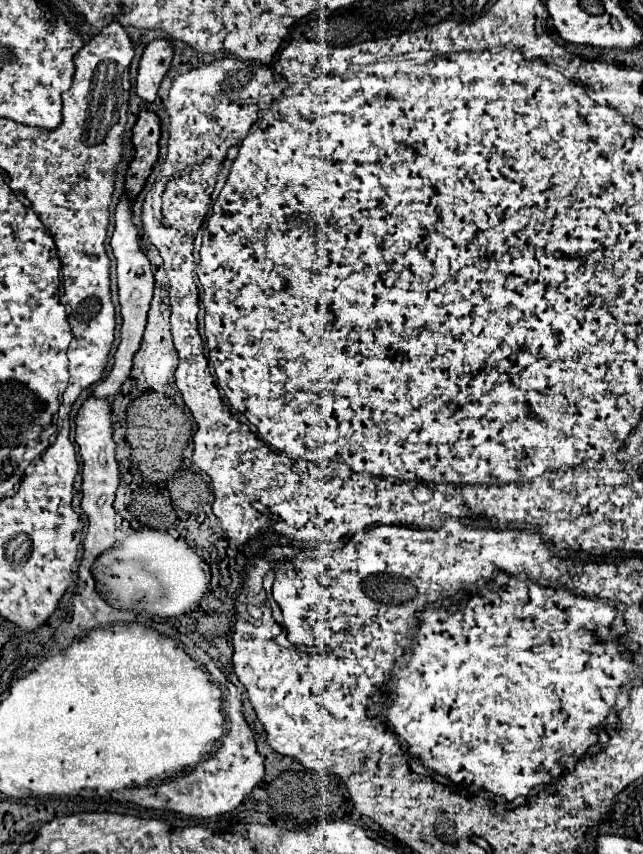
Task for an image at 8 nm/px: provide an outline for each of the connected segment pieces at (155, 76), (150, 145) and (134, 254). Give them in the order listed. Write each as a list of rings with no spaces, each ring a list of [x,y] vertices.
[[[168,38],[154,40],[146,46],[140,60],[138,78],[136,78],[136,94],[144,102],[154,102],[158,86],[170,68],[172,54],[174,54],[174,48]]]
[[[142,110],[138,116],[138,122],[134,126],[134,160],[130,162],[130,170],[126,174],[126,192],[130,196],[136,196],[146,178],[150,176],[156,160],[158,160],[158,140],[160,140],[160,118],[152,110]]]
[[[124,194],[116,206],[116,228],[110,240],[116,264],[118,264],[118,298],[120,298],[120,312],[122,312],[122,328],[120,328],[120,344],[118,350],[114,354],[114,364],[112,370],[108,372],[108,376],[96,386],[96,390],[92,392],[96,398],[104,398],[104,396],[116,396],[120,392],[122,382],[128,378],[130,368],[132,368],[132,358],[142,342],[142,332],[146,326],[146,316],[148,316],[148,308],[150,308],[150,300],[152,300],[152,290],[154,290],[154,276],[152,276],[152,266],[148,262],[148,258],[144,256],[144,252],[140,250],[138,244],[138,228],[132,220],[132,200]]]

